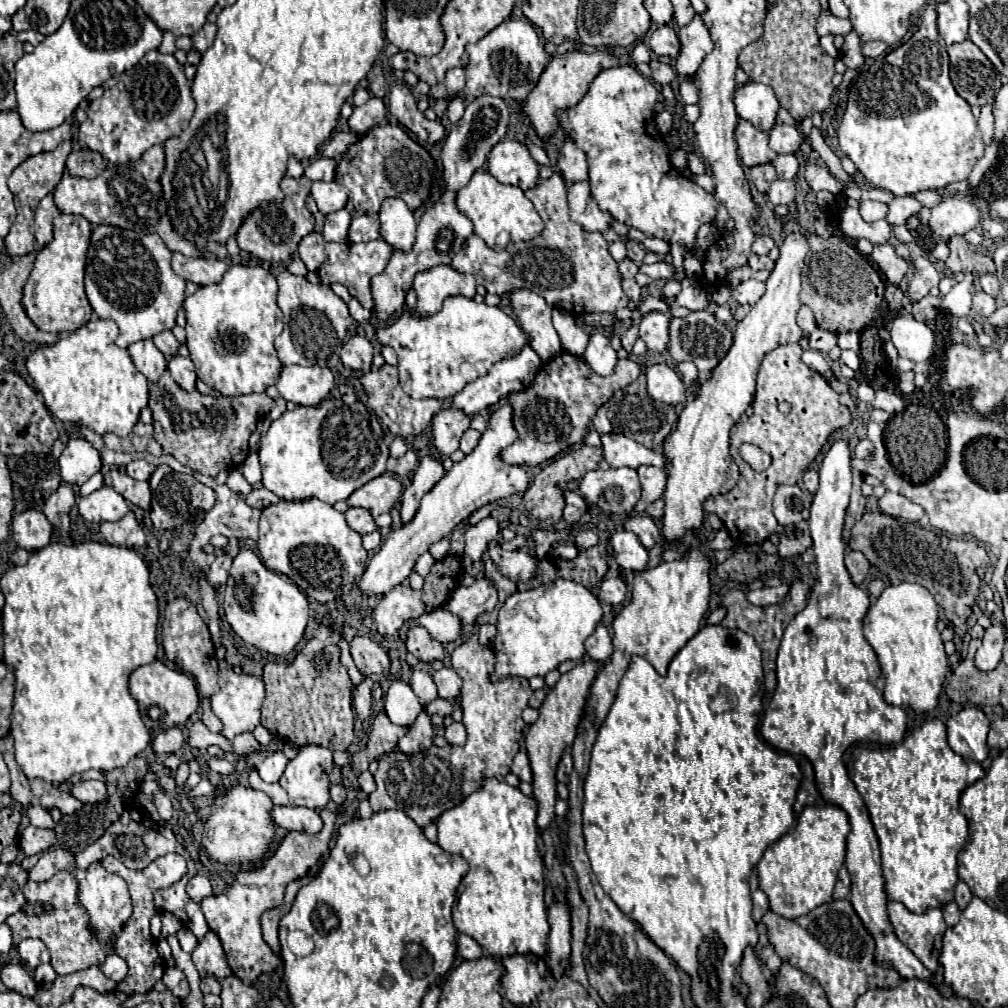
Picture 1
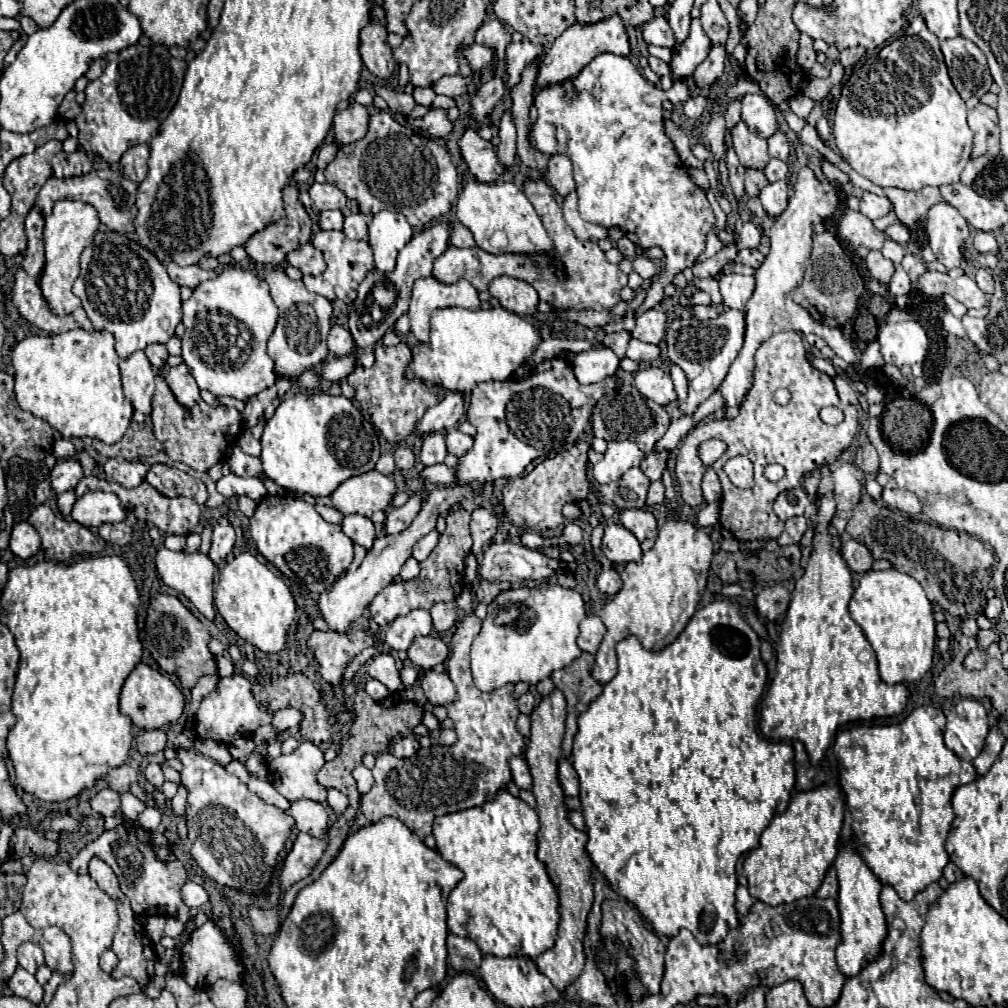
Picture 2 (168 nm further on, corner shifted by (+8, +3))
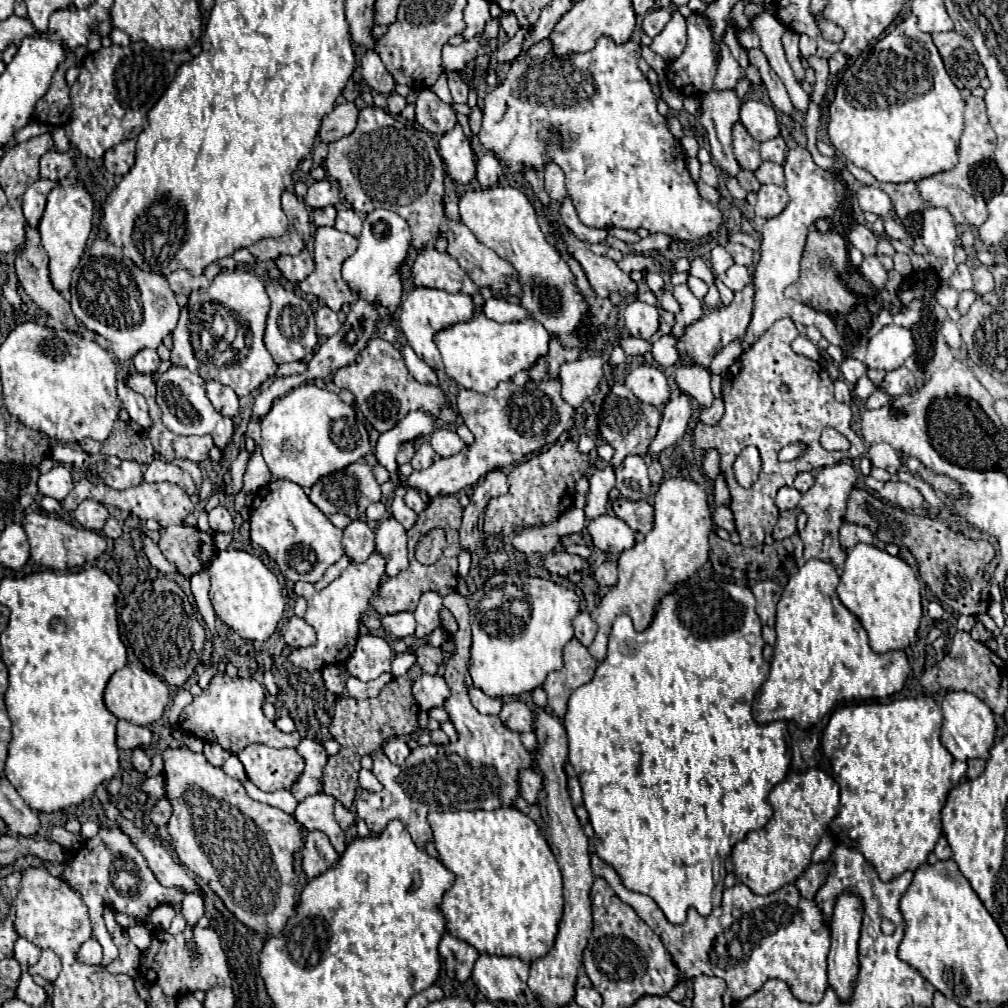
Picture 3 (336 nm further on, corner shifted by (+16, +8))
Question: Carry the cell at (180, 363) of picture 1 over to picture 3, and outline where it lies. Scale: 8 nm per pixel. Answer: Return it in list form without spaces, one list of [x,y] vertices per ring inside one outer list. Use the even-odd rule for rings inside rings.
[[[170,367],[166,373],[162,373],[156,379],[156,387],[158,387],[158,405],[162,409],[162,421],[164,425],[178,433],[178,435],[212,435],[214,437],[214,445],[224,451],[224,447],[230,443],[232,439],[232,419],[230,417],[222,417],[220,413],[214,411],[212,403],[206,397],[206,389],[204,389],[206,381],[196,375],[190,373],[184,367]]]

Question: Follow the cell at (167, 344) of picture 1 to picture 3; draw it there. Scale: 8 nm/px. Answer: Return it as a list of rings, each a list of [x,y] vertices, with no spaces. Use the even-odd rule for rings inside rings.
[[[142,349],[142,351],[136,353],[132,363],[134,363],[134,369],[138,373],[154,373],[158,369],[160,357],[158,357],[158,353],[154,349]]]

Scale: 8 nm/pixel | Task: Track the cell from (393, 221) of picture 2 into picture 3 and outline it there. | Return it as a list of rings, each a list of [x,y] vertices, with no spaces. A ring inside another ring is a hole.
[[[376,209],[376,211],[368,213],[364,219],[364,229],[358,237],[356,253],[342,265],[342,277],[348,281],[348,285],[356,293],[372,303],[380,303],[378,305],[380,319],[392,315],[396,311],[396,307],[400,305],[402,281],[400,281],[396,269],[408,257],[408,245],[410,245],[408,223],[394,211]]]

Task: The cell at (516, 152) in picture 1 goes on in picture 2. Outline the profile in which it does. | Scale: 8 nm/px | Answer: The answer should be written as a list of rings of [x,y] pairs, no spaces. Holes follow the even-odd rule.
[[[466,126],[464,134],[458,140],[458,146],[460,146],[460,156],[464,158],[470,174],[478,182],[490,182],[490,162],[496,176],[502,176],[506,172],[506,168],[496,158],[492,142],[482,140],[472,126]]]

